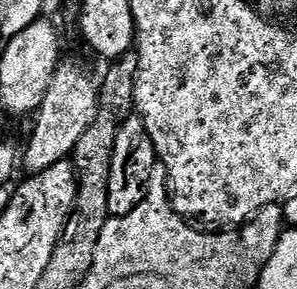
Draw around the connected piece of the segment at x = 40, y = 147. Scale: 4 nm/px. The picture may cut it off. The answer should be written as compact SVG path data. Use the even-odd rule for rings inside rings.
M69 58L63 59L52 78L52 86L48 86L48 94L44 94L44 102L38 107L33 117L34 129L30 132L30 141L24 148L24 168L27 173L43 172L48 166L56 166L56 162L67 159L73 153L76 142L84 135L84 130L92 126L92 118L96 118L98 109L98 84L86 73L82 64Z

